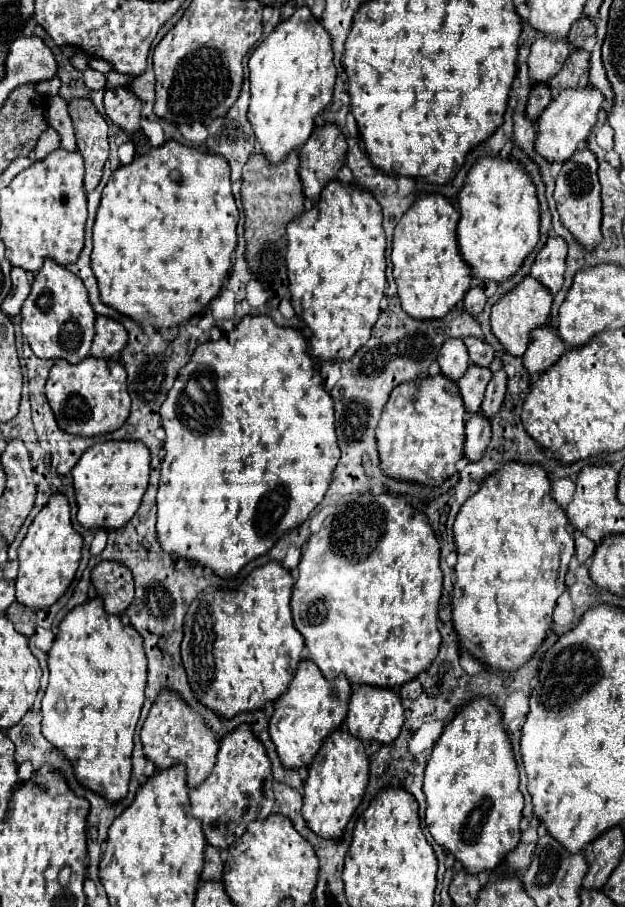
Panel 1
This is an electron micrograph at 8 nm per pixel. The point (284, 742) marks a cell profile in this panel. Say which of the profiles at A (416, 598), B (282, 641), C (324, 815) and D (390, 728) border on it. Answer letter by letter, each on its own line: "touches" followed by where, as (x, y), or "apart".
A: touches (327, 678)
B: touches (290, 681)
C: touches (322, 745)
D: touches (348, 703)

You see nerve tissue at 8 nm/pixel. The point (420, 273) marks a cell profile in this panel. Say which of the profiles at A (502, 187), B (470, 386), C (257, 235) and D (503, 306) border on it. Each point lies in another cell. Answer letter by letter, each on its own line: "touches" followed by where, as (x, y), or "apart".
A: touches (458, 247)
B: apart
C: apart
D: apart

